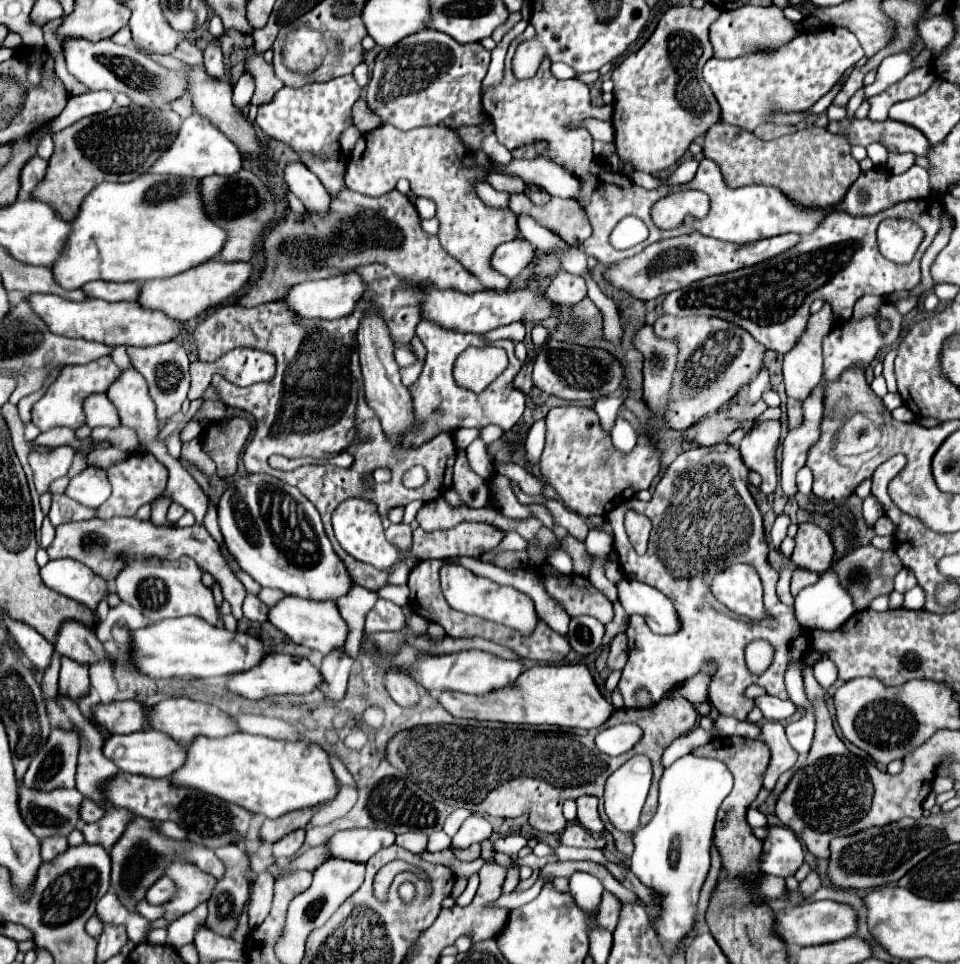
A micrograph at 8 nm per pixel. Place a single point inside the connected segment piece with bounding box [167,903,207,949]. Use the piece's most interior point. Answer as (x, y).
(181, 931)

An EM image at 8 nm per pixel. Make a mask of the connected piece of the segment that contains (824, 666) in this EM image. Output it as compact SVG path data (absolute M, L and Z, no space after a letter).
M823 658L813 665L813 674L815 679L819 681L819 685L825 689L825 693L829 691L829 687L837 681L838 670L833 661L829 658Z

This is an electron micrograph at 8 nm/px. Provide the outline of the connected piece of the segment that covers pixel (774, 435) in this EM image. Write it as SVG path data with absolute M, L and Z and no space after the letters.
M763 421L751 427L739 447L743 463L761 475L761 491L765 495L773 493L777 487L777 479L773 479L773 445L779 441L779 435L781 421Z

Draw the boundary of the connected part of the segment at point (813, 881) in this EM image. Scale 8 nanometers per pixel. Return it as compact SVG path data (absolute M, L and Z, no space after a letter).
M813 871L813 873L809 873L809 877L807 877L805 881L801 881L801 885L799 885L799 895L801 895L803 899L809 899L819 887L821 887L821 879L819 879L819 875Z

